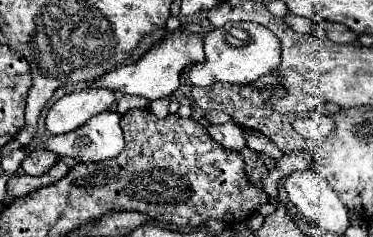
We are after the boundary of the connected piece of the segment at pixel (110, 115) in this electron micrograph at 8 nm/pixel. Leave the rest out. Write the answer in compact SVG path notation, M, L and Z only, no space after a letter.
M109 109L91 117L83 127L55 135L49 139L47 149L59 157L71 155L81 161L103 161L119 155L125 147L119 127L119 111Z

